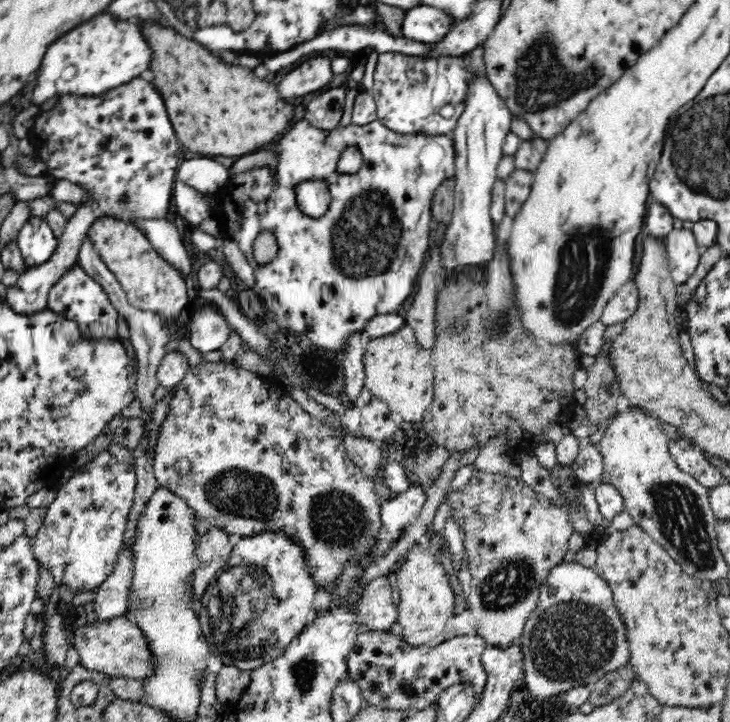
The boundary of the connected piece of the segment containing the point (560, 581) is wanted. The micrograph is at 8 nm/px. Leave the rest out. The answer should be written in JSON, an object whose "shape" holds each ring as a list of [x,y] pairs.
{"shape":[[[575,561],[570,564],[563,562],[551,570],[548,581],[541,587],[540,597],[538,607],[531,612],[520,637],[524,653],[524,677],[532,696],[546,700],[577,686],[591,686],[607,672],[630,665],[627,625],[615,604],[613,591],[594,568],[586,568]]]}

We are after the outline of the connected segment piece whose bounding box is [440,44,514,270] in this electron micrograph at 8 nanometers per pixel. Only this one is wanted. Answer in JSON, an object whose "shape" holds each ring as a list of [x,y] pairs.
{"shape":[[[483,44],[474,52],[464,55],[468,57],[470,69],[474,71],[474,83],[466,98],[465,112],[451,133],[454,134],[456,156],[455,202],[445,241],[442,242],[441,270],[464,267],[468,263],[479,265],[493,257],[496,226],[490,214],[491,192],[498,165],[504,156],[504,138],[514,116],[486,78]]]}

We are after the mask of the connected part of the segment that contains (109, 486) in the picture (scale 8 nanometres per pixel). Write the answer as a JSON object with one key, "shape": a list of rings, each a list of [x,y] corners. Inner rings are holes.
{"shape":[[[112,442],[89,463],[79,467],[64,486],[57,486],[57,495],[47,507],[47,514],[36,536],[32,539],[36,560],[54,575],[58,586],[66,584],[73,592],[98,590],[112,574],[122,548],[123,536],[129,519],[137,487],[136,456],[133,449]]]}

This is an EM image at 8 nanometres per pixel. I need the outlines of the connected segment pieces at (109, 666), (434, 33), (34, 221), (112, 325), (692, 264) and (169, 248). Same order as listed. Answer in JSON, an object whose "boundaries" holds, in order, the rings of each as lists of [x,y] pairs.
{"boundaries":[[[[125,615],[112,618],[110,622],[90,620],[84,628],[76,633],[75,646],[82,666],[91,671],[98,671],[112,677],[128,677],[146,680],[154,674],[154,651],[150,651],[146,634],[138,623]]],[[[418,4],[408,10],[402,30],[408,39],[432,44],[444,40],[454,25],[452,16],[441,8]]],[[[29,217],[14,239],[27,267],[46,262],[57,247],[57,238],[42,217]]],[[[74,264],[49,290],[47,307],[54,312],[80,323],[86,337],[96,339],[118,339],[117,326],[119,312],[104,292],[102,285],[94,280],[79,264]]],[[[674,228],[664,241],[670,276],[677,285],[682,284],[683,282],[686,282],[686,279],[690,275],[694,274],[694,271],[698,266],[701,252],[697,248],[697,240],[691,230]]],[[[168,220],[139,221],[136,226],[146,234],[150,243],[160,251],[166,261],[172,263],[182,276],[190,269],[188,254],[182,244],[182,236]]]]}

